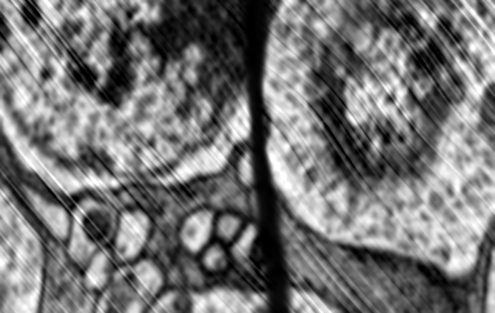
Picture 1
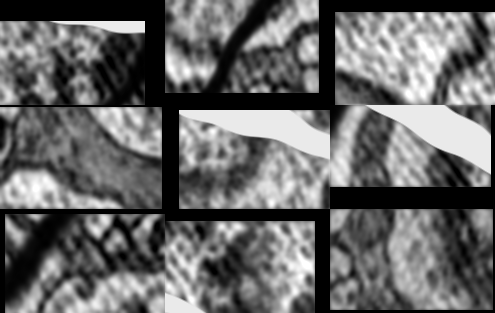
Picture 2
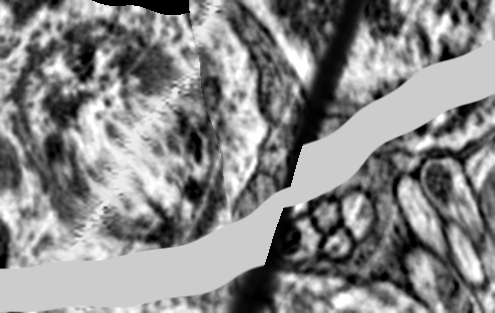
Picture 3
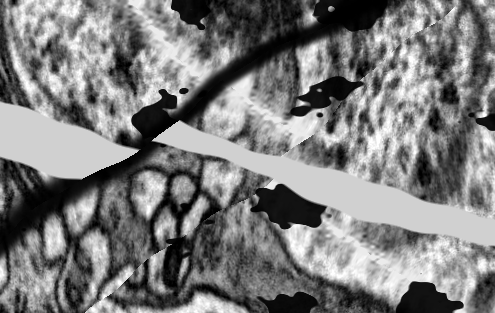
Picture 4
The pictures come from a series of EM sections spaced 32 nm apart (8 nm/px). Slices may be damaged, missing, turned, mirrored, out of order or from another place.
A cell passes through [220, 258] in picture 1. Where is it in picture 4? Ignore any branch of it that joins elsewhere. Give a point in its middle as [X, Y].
[163, 232]

